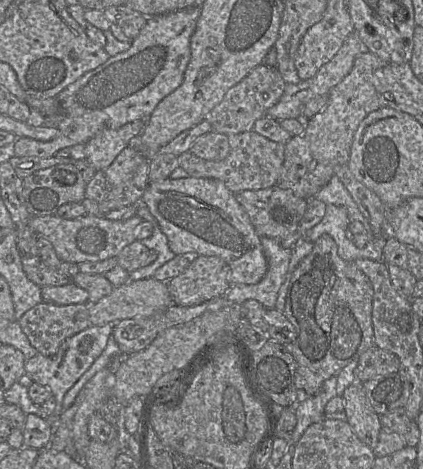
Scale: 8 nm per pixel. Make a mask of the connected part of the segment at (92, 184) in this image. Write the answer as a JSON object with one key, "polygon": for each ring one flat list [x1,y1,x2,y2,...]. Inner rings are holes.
{"polygon":[[130,145,123,149,110,166,96,171,86,184,85,197,95,201,101,216,112,210,131,206,141,200,148,184,149,160,136,147]]}

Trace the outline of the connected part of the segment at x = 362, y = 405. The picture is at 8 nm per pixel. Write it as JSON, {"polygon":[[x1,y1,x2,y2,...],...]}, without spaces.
{"polygon":[[355,382,342,395,346,421,361,442,374,449,381,432,380,416,372,409,362,388,363,382]]}

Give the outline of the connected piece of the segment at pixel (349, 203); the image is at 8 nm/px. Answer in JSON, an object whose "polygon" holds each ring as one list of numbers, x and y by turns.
{"polygon":[[334,175,314,197,326,204,334,204,345,207,347,209,350,222,357,220,364,225,368,236,368,242,374,239,374,234,368,221,363,217,351,194,336,175]]}

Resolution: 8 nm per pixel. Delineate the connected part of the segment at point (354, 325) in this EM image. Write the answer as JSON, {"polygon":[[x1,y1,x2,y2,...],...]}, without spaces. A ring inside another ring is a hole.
{"polygon":[[324,234,292,274,283,314,295,328,295,339,283,344,297,362,295,387,299,397,317,394,324,382,374,346,373,287,354,262,342,259,334,239]]}

